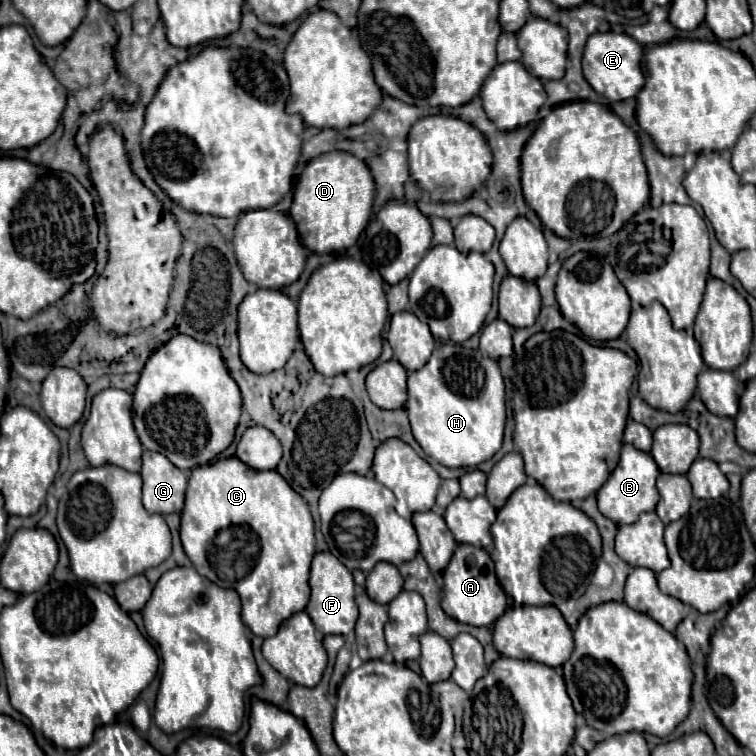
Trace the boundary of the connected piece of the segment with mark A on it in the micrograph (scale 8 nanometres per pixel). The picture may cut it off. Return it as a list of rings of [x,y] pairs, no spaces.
[[[459,544],[453,552],[453,558],[443,574],[443,598],[441,608],[447,616],[457,622],[471,626],[491,626],[507,608],[507,596],[499,588],[495,578],[495,568],[491,556],[483,548],[471,544]]]

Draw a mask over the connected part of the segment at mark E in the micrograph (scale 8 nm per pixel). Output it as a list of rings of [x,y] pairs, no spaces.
[[[597,32],[595,36],[589,36],[585,44],[583,52],[585,80],[593,86],[595,92],[599,92],[611,102],[633,98],[639,94],[639,90],[645,84],[645,76],[641,70],[641,56],[643,56],[643,46],[635,42],[631,36],[615,32]]]

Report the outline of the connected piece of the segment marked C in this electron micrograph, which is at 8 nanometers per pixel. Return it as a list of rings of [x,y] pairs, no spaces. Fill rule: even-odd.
[[[239,458],[217,460],[193,468],[187,486],[185,508],[181,512],[181,542],[193,568],[219,584],[233,588],[241,598],[241,620],[255,636],[275,636],[279,624],[291,614],[305,610],[309,602],[309,568],[315,556],[315,530],[307,502],[279,476],[279,472],[259,472]]]

